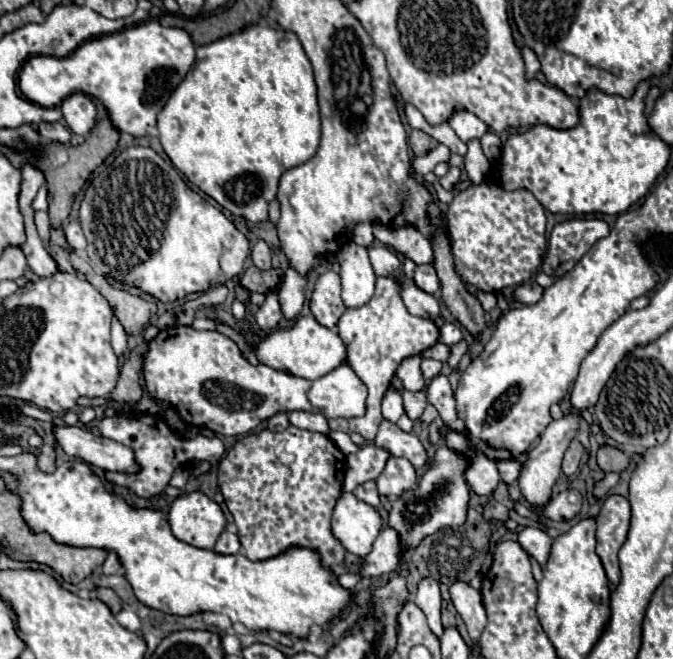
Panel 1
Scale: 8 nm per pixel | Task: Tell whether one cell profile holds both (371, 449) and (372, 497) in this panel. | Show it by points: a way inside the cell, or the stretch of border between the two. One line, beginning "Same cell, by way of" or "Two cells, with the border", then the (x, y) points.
Two cells, with the border (353, 493), (357, 486), (365, 484), (365, 482), (376, 481)

